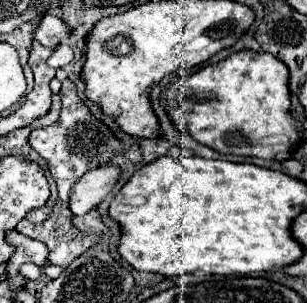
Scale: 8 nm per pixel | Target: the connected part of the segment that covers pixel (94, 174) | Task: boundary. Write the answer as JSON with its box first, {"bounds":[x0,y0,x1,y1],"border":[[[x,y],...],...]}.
{"bounds":[70,163,122,215],"border":[[[110,163],[110,165],[102,165],[82,175],[82,179],[76,181],[72,187],[70,211],[74,215],[84,215],[90,209],[98,207],[102,199],[112,191],[112,187],[118,183],[120,173],[122,169]]]}

